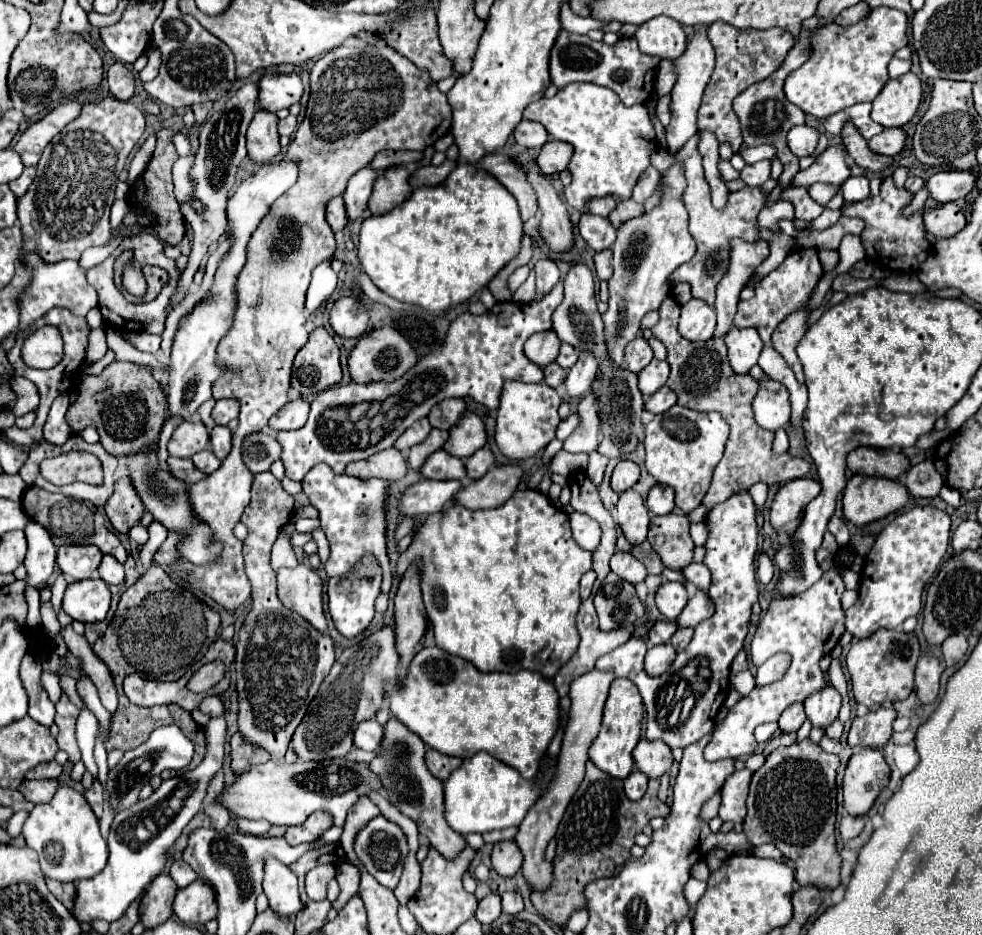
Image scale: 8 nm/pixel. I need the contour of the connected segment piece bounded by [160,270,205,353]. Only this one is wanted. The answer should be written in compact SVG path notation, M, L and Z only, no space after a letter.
M198 270L196 272L190 293L168 314L167 320L165 322L165 330L162 334L162 342L160 345L161 350L164 353L171 353L173 338L181 318L186 315L197 302L197 297L199 295L199 289L203 280L204 273L204 270Z

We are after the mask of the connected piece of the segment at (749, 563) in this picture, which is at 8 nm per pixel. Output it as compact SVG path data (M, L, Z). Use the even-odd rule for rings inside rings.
M737 492L731 500L717 504L705 518L709 526L705 564L713 574L709 598L715 604L715 614L697 624L689 648L679 652L673 666L659 678L651 678L643 670L643 654L647 644L639 638L627 640L619 648L603 654L597 662L597 670L613 670L615 676L629 678L643 698L647 708L647 740L661 740L669 748L685 748L699 742L711 732L715 716L729 692L729 668L737 652L743 648L743 640L749 628L751 606L757 602L755 580L755 552L757 552L757 522L755 506L749 492Z

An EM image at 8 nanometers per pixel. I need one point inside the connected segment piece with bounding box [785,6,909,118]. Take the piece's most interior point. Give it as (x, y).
(849, 64)

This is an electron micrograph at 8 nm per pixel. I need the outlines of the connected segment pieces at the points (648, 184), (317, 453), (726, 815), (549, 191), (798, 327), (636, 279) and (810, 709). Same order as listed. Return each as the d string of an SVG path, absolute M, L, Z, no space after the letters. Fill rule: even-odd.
M647 168L647 170L641 174L637 186L633 188L633 196L631 196L631 198L633 198L635 202L643 204L645 198L649 198L649 196L653 194L657 182L659 182L659 172L657 172L655 168Z
M541 300L537 304L499 302L487 314L465 312L451 322L443 348L421 358L403 378L395 382L337 384L323 390L311 402L309 420L303 428L275 434L281 444L285 474L291 480L301 482L303 476L319 462L331 466L335 474L343 474L349 462L367 460L371 454L391 448L413 422L425 418L429 410L445 398L471 396L489 410L497 410L505 380L533 384L543 380L543 370L523 354L523 344L531 334L551 328L551 314L559 304L561 300ZM351 402L355 402L355 406L371 402L371 422L335 422L335 408L345 410Z
M747 768L736 770L724 782L721 788L721 806L719 816L721 820L743 822L745 818L745 800L749 793L752 772Z
M535 158L525 168L525 174L529 178L529 184L535 188L539 210L543 214L539 222L539 234L545 246L555 252L569 252L575 240L573 240L573 224L569 220L565 204L561 202L551 180L541 176L541 170L537 168Z
M805 310L791 312L789 316L785 316L779 322L779 326L773 332L775 350L787 360L787 364L793 368L799 382L803 382L805 378L803 378L801 362L799 362L799 358L795 354L795 348L797 348L797 344L801 342L801 338L807 332L807 318L809 318L809 312L805 312Z
M679 164L665 172L663 188L665 194L661 204L641 214L639 218L627 220L617 230L617 240L611 248L615 258L615 272L609 280L609 308L603 314L603 322L609 356L617 366L623 366L623 350L639 334L641 318L651 310L659 310L661 302L669 296L667 282L671 272L675 272L695 254L695 240L687 230L687 210L681 202L685 178Z
M833 686L815 692L805 700L805 714L815 728L827 728L835 722L841 708L841 696Z

